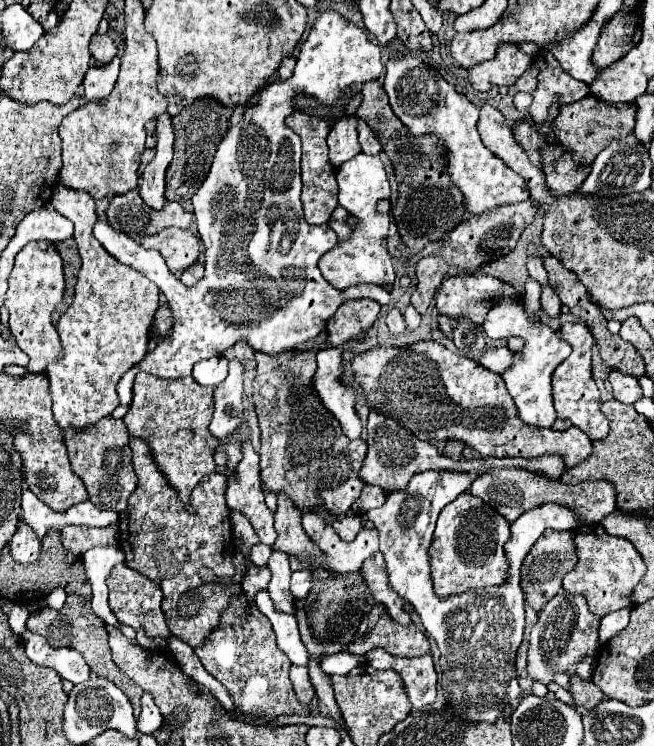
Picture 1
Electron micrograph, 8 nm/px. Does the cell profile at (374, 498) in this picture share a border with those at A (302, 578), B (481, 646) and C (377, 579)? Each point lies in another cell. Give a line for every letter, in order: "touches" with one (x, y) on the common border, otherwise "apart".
A: apart
B: touches (378, 506)
C: apart

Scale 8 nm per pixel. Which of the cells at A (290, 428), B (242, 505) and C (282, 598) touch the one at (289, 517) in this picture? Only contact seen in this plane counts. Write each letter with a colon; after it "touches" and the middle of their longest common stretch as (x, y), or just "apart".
A: touches (291, 499)
B: touches (274, 528)
C: touches (281, 551)

